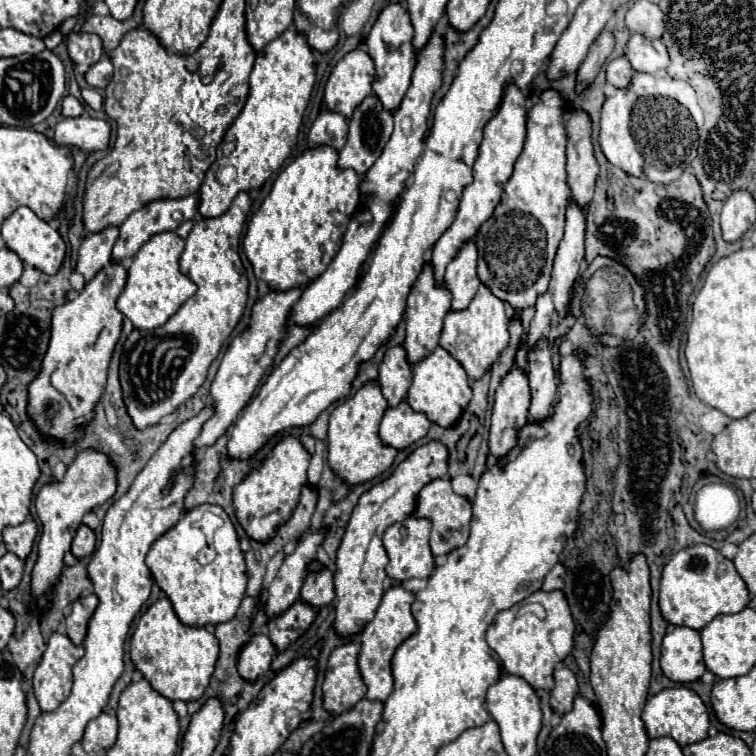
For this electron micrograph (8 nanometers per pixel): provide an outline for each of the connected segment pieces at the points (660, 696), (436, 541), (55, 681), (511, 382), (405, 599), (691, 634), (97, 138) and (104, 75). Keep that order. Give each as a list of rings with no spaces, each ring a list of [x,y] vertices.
[[[686,686],[664,688],[662,692],[654,694],[646,702],[646,708],[642,712],[642,720],[646,724],[646,732],[650,738],[672,736],[680,746],[704,740],[708,736],[708,728],[710,728],[710,716],[708,716],[708,710],[706,710],[702,698]]]
[[[436,478],[428,482],[420,494],[418,494],[418,506],[416,506],[416,516],[418,518],[430,518],[432,520],[432,534],[430,534],[430,548],[434,556],[446,554],[468,540],[468,530],[470,530],[470,520],[472,520],[472,504],[468,498],[456,494],[452,490],[450,478]]]
[[[54,632],[46,644],[46,650],[42,654],[42,660],[38,664],[38,668],[34,670],[34,694],[36,700],[40,704],[40,708],[44,712],[52,712],[54,708],[58,708],[58,704],[62,704],[62,700],[66,700],[66,696],[70,694],[72,688],[72,666],[82,658],[84,648],[76,646],[70,642],[68,636]]]
[[[514,366],[502,376],[494,396],[492,428],[488,438],[492,456],[502,458],[510,448],[514,448],[514,436],[528,420],[528,406],[530,386],[526,370],[522,366]]]
[[[394,584],[392,588],[388,588],[384,592],[374,620],[368,622],[364,632],[360,634],[362,650],[358,656],[358,666],[360,666],[362,678],[368,686],[368,694],[366,694],[368,700],[386,700],[392,694],[392,688],[394,688],[392,666],[390,666],[392,654],[406,638],[410,638],[418,630],[416,620],[412,616],[412,602],[414,602],[414,594],[408,592],[402,584]]]
[[[674,626],[662,640],[662,672],[674,682],[698,680],[706,666],[702,660],[700,632],[688,626]]]
[[[82,114],[78,118],[64,118],[54,128],[54,142],[60,146],[76,146],[86,152],[106,150],[110,144],[110,124],[106,120]]]
[[[102,56],[94,66],[88,68],[86,82],[92,88],[106,88],[106,84],[110,82],[110,76],[112,76],[112,62],[108,56]]]

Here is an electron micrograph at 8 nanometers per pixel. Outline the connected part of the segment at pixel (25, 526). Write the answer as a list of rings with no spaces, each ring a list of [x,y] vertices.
[[[28,516],[22,524],[8,526],[2,534],[4,534],[4,544],[8,552],[14,552],[20,560],[24,560],[32,550],[32,544],[38,534],[38,526],[32,520],[32,516]]]

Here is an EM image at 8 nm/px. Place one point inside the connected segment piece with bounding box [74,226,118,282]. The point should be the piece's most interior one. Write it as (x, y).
(94, 254)

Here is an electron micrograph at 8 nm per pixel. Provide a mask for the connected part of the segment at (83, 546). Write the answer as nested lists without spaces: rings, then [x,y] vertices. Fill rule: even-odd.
[[[80,526],[76,536],[74,536],[74,542],[72,542],[72,554],[82,560],[82,558],[88,558],[92,552],[94,552],[94,546],[96,546],[96,536],[94,532],[88,528],[88,526]]]

